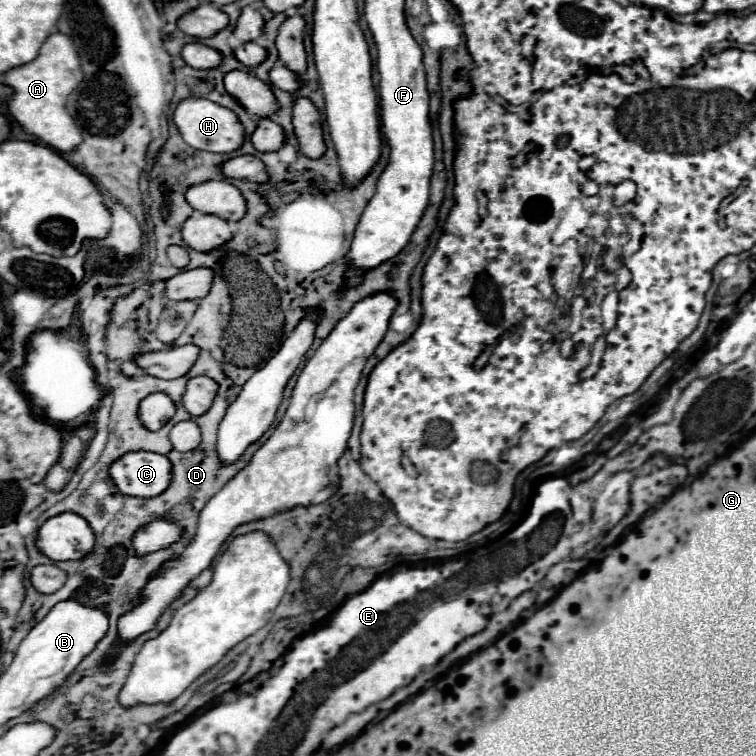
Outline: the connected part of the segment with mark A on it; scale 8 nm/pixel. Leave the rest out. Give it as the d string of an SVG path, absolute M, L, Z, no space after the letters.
M60 31L52 33L44 41L34 61L10 69L8 73L2 75L2 83L14 89L14 95L10 97L8 103L10 115L24 127L26 133L38 137L44 145L60 153L72 151L78 143L82 143L82 133L66 111L66 97L80 85L80 81L82 81L80 57L76 53L72 39Z

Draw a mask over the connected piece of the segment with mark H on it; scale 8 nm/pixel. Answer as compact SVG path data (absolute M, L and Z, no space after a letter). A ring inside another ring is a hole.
M186 99L182 101L174 111L174 121L184 137L184 141L202 151L214 151L214 153L234 153L244 145L244 125L240 125L240 119L230 109L224 109L222 105L216 105L208 99Z

